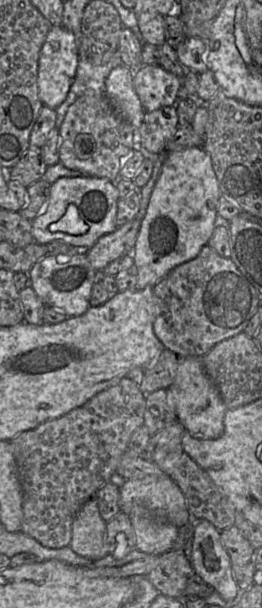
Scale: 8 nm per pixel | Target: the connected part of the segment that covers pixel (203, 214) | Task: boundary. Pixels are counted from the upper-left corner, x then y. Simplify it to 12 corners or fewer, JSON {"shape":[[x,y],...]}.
{"shape":[[202,147],[166,152],[131,253],[137,290],[197,257],[221,192]]}

